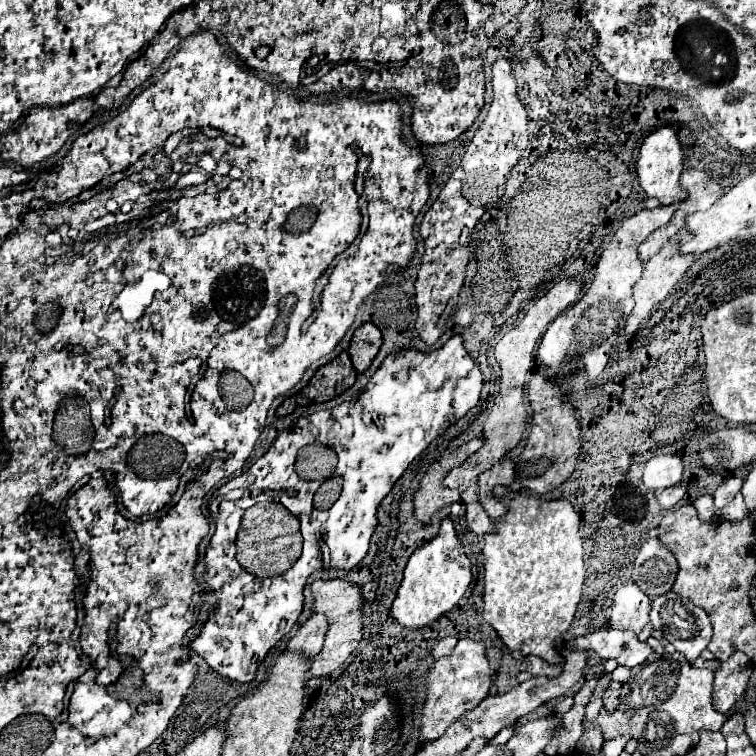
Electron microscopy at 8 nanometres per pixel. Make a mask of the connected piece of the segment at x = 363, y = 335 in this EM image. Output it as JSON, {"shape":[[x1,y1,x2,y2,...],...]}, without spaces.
{"shape":[[363,322,349,342,349,356,357,372,365,372,381,348,381,332,373,322]]}

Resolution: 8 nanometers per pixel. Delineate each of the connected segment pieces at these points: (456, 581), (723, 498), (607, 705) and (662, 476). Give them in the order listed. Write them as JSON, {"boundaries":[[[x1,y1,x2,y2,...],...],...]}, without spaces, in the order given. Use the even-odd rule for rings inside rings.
{"boundaries":[[[445,518,441,522,439,534,411,554,411,558,405,566,403,582,397,590,397,598,393,600,393,606,391,606,391,616,403,628,427,626,427,624,435,622,441,614,445,614,453,606,457,606,457,602,465,594,469,582,471,582,471,562,469,562,467,554,463,552,461,540,459,540,451,520]],[[737,476,727,478,727,480,713,492,715,506,717,506,717,508,727,506,727,504,735,498,735,494,741,490,741,486,743,486,743,478,737,478]],[[609,682,607,690,603,692,603,708,607,712,613,712,617,708,617,704,619,704,619,700,617,700,619,692,621,692,621,684,619,682]],[[659,454,651,458,651,462,645,464,643,482,651,490,665,490,669,486,679,484,681,474,683,474,681,458,671,456,671,454]]]}

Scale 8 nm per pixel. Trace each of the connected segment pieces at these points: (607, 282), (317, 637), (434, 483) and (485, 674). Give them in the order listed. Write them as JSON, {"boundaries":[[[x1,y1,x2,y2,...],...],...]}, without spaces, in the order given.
{"boundaries":[[[675,204,673,206,657,206,653,210,641,210,621,224,621,228,611,236,607,248,603,250,597,266,593,268,593,272,595,272,593,280,585,288,581,299,575,302,575,312,571,312,571,316,579,316,579,312,587,312,588,308,604,299,607,300,607,304,619,304,619,312,622,312,623,316,631,313,634,308,633,284,637,282,637,274,641,276,641,270,643,270,643,264,637,258,637,248,653,230,657,230,661,224,667,224,673,212,675,212]],[[313,614,297,634,287,642,285,652,303,652,307,658,315,658,323,646,323,638,327,632,327,620,323,614]],[[473,438,471,442,459,446,451,454,443,456,439,462,431,464,431,470,423,476,419,490,413,496,413,510,415,510,413,514,421,524,431,524,433,512,437,512,439,508,445,508,445,506,459,500,459,492,447,490,443,486,443,478,451,468,463,464,467,460,467,456,477,452,481,448,481,444,483,444,481,438]],[[463,638,453,648,453,654,435,660,425,676,427,698,421,710,420,744,439,738,447,730,447,726,455,718,459,718,459,710,473,710,479,702,483,702,489,696,491,684,493,684,493,670,487,662,485,646,481,642]]]}

